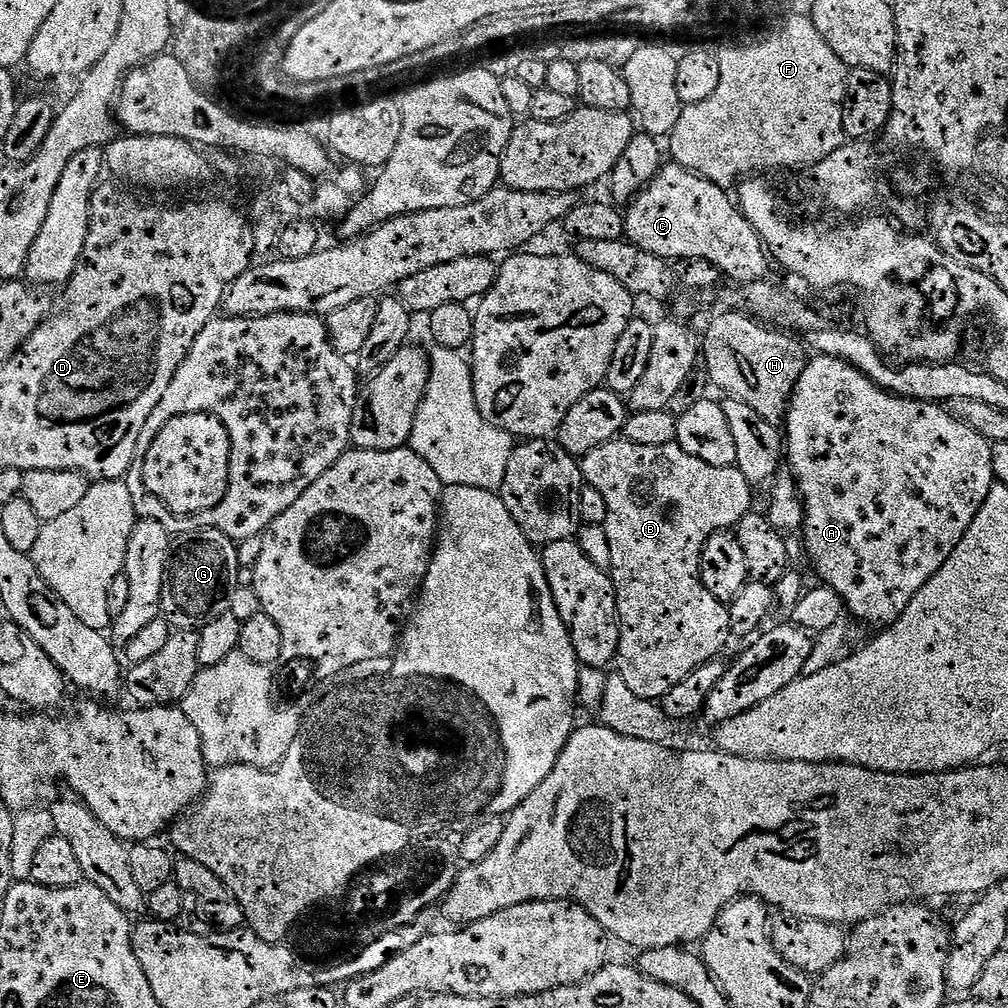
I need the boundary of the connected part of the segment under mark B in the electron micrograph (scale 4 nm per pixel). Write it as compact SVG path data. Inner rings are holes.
M623 438L610 440L608 443L590 450L579 461L580 471L584 473L585 485L591 486L606 498L606 522L603 524L606 530L606 538L610 538L610 575L612 585L616 591L616 614L620 618L620 645L616 651L614 661L615 671L638 694L640 698L647 700L663 701L665 694L674 690L682 678L690 675L695 668L702 666L708 660L721 655L720 647L724 644L724 635L728 636L729 609L700 580L700 555L706 546L706 542L713 534L721 530L735 529L736 523L743 518L745 512L753 507L753 485L740 473L739 468L723 468L722 466L710 466L710 462L702 462L702 458L694 458L694 454L686 454L680 445L673 442L662 446L638 446L634 442Z

